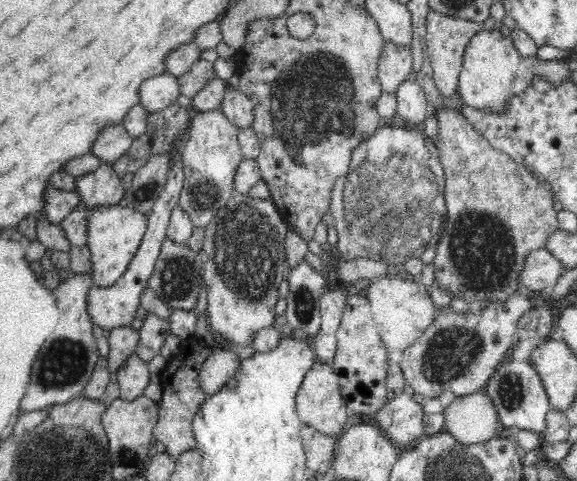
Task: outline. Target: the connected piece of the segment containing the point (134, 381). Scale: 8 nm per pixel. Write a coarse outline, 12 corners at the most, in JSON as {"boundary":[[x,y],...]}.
{"boundary":[[129,357],[116,374],[120,399],[134,401],[150,383],[148,363]]}

